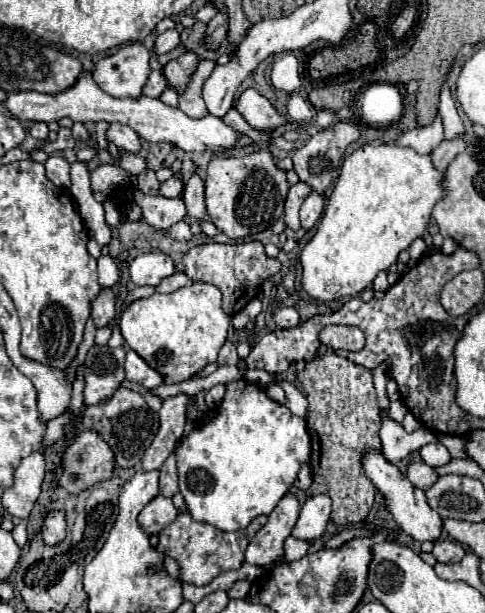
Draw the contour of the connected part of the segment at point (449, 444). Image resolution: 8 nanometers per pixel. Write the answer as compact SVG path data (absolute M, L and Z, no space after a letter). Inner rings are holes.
M437 434L437 439L449 450L452 458L469 459L465 455L465 447L463 447L459 436Z

